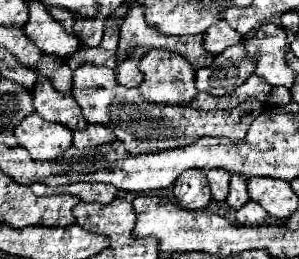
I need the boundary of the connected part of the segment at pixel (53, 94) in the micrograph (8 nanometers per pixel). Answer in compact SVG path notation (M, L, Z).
M43 76L37 78L35 90L33 90L33 104L35 112L49 122L59 122L67 126L69 130L85 130L87 122L79 110L79 104L73 96L59 94L51 82Z

